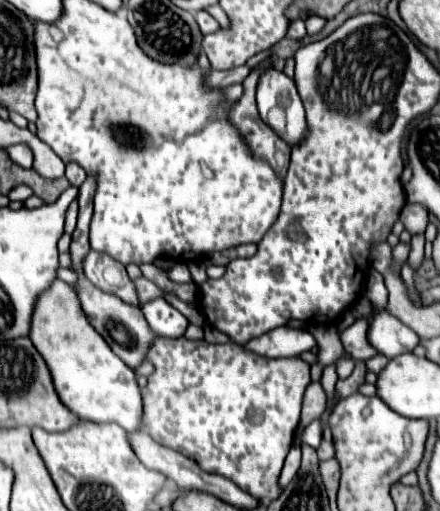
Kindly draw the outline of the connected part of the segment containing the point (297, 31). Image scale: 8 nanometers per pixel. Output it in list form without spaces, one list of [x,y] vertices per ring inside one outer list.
[[[294,20],[294,22],[290,22],[290,28],[288,28],[288,34],[286,34],[288,38],[294,38],[294,40],[300,40],[300,38],[304,38],[306,36],[306,26],[304,26],[304,20]]]

